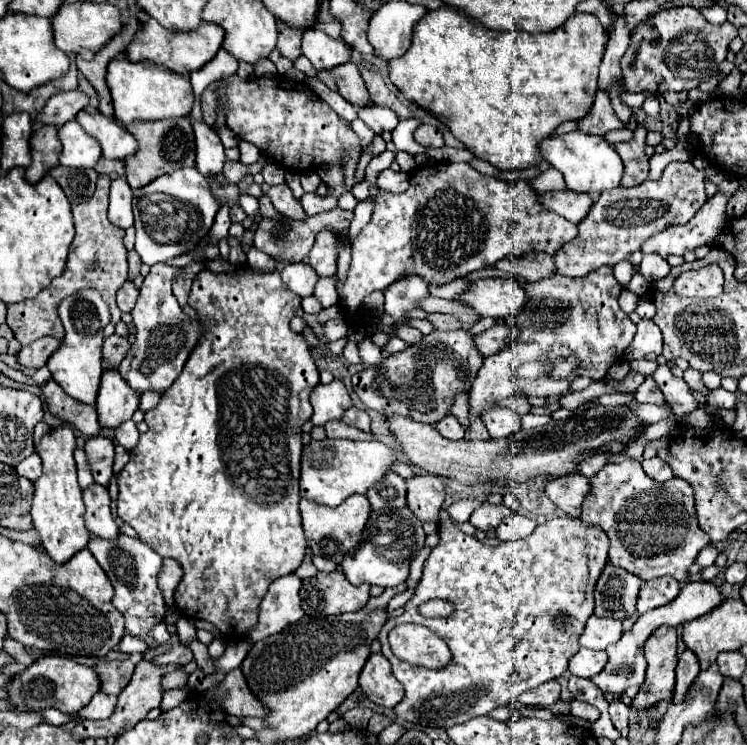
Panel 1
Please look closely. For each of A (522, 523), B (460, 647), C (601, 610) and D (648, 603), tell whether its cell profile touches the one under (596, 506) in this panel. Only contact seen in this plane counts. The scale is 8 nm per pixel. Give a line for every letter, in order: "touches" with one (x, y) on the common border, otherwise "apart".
A: apart
B: touches (602, 530)
C: touches (628, 571)
D: touches (663, 576)

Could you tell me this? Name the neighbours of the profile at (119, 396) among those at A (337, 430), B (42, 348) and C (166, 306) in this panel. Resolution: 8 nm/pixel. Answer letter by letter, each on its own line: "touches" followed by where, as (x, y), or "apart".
A: apart
B: apart
C: touches (127, 382)

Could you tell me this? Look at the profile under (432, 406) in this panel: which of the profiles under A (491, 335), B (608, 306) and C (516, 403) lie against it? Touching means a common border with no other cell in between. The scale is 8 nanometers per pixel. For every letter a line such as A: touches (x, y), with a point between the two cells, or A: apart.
A: touches (476, 348)
B: touches (476, 376)
C: apart

